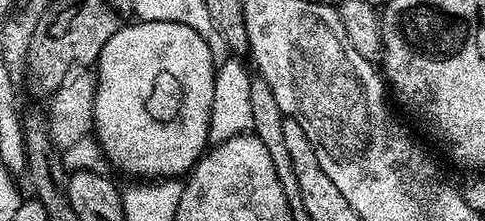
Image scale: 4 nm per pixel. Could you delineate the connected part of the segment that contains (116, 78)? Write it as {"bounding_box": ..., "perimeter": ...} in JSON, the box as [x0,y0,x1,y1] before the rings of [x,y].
{"bounding_box":[93,22,217,182],"perimeter":[[[129,22],[101,50],[97,61],[97,83],[95,85],[95,122],[93,125],[93,136],[98,141],[104,154],[106,163],[120,168],[127,176],[137,176],[143,182],[162,181],[168,178],[183,178],[190,173],[191,169],[198,164],[199,159],[205,155],[210,141],[210,108],[213,106],[214,78],[217,67],[217,57],[210,53],[209,46],[204,38],[197,34],[192,27],[182,25],[181,22]]]}

